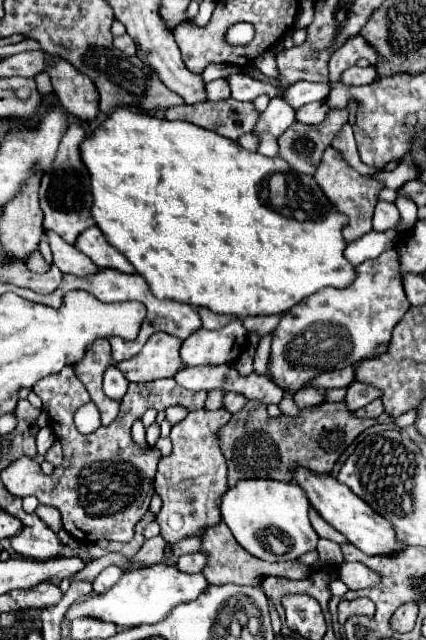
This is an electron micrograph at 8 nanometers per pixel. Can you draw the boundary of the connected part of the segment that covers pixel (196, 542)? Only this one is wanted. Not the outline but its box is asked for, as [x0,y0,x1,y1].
[160,533,202,565]

